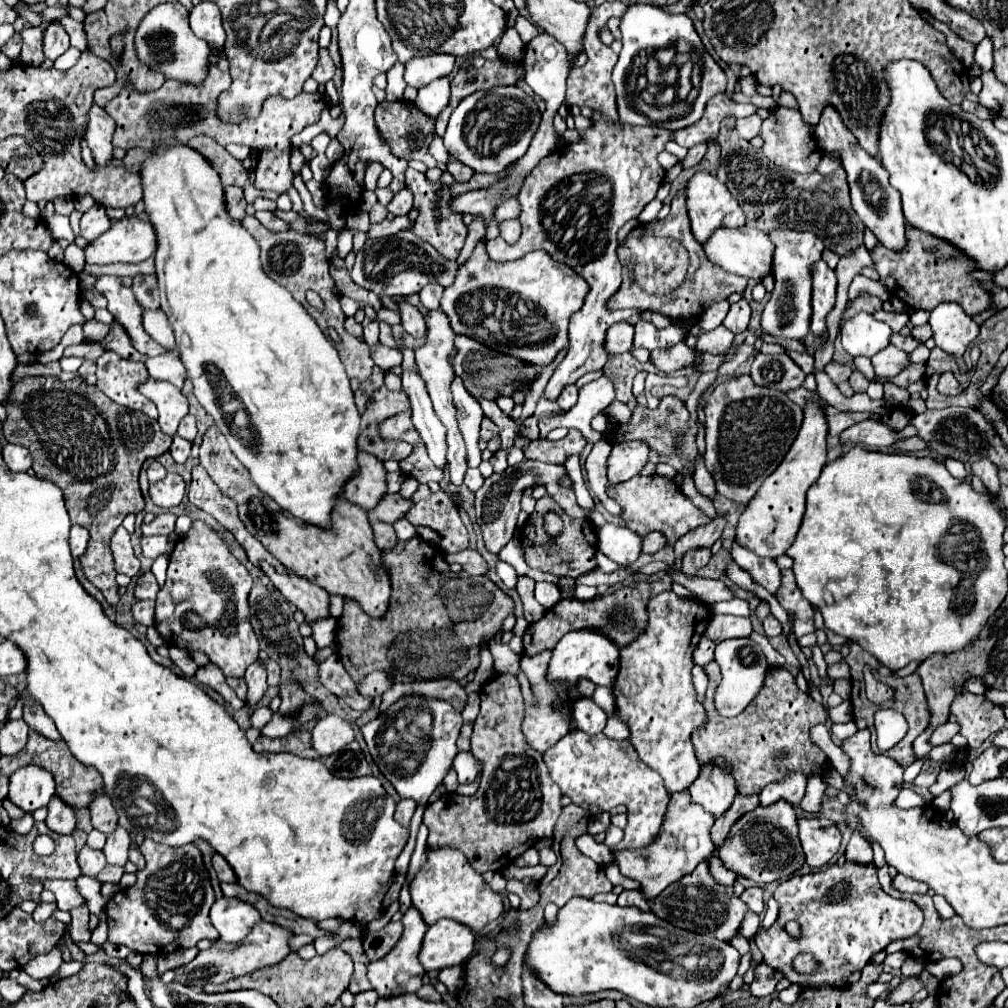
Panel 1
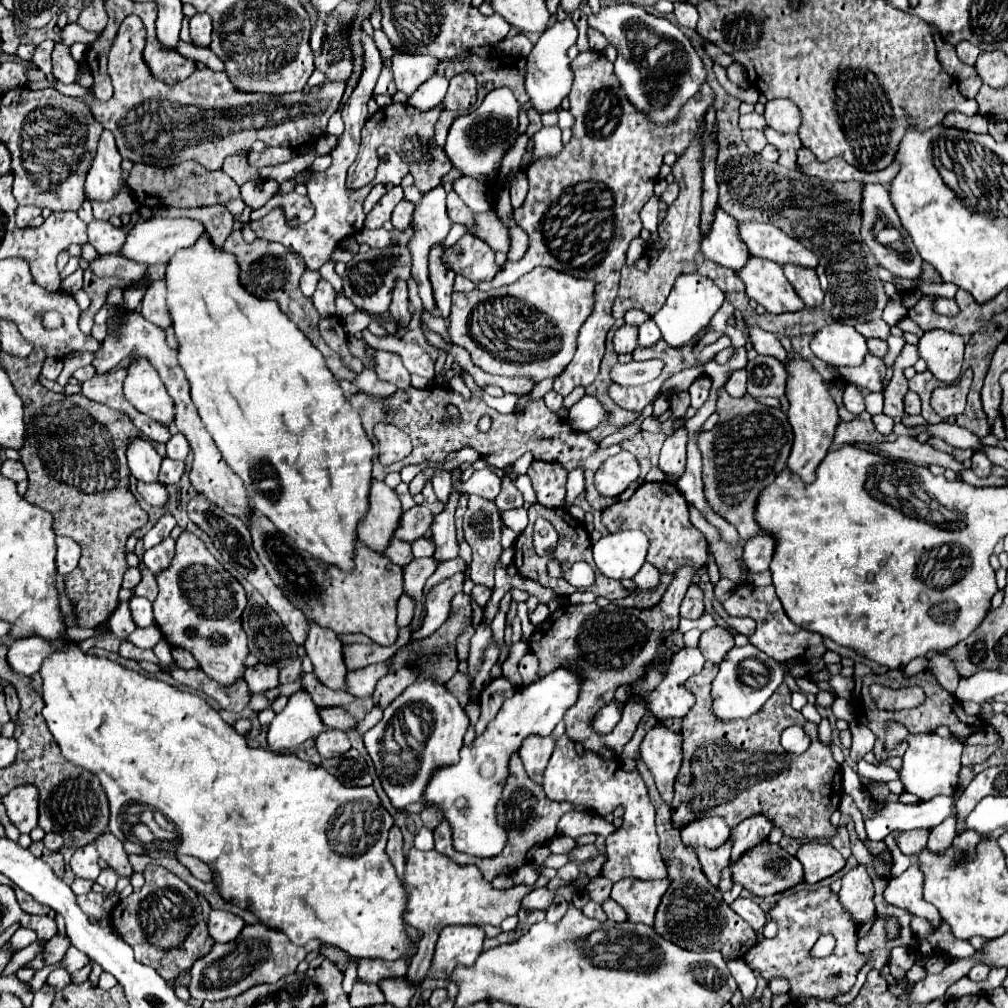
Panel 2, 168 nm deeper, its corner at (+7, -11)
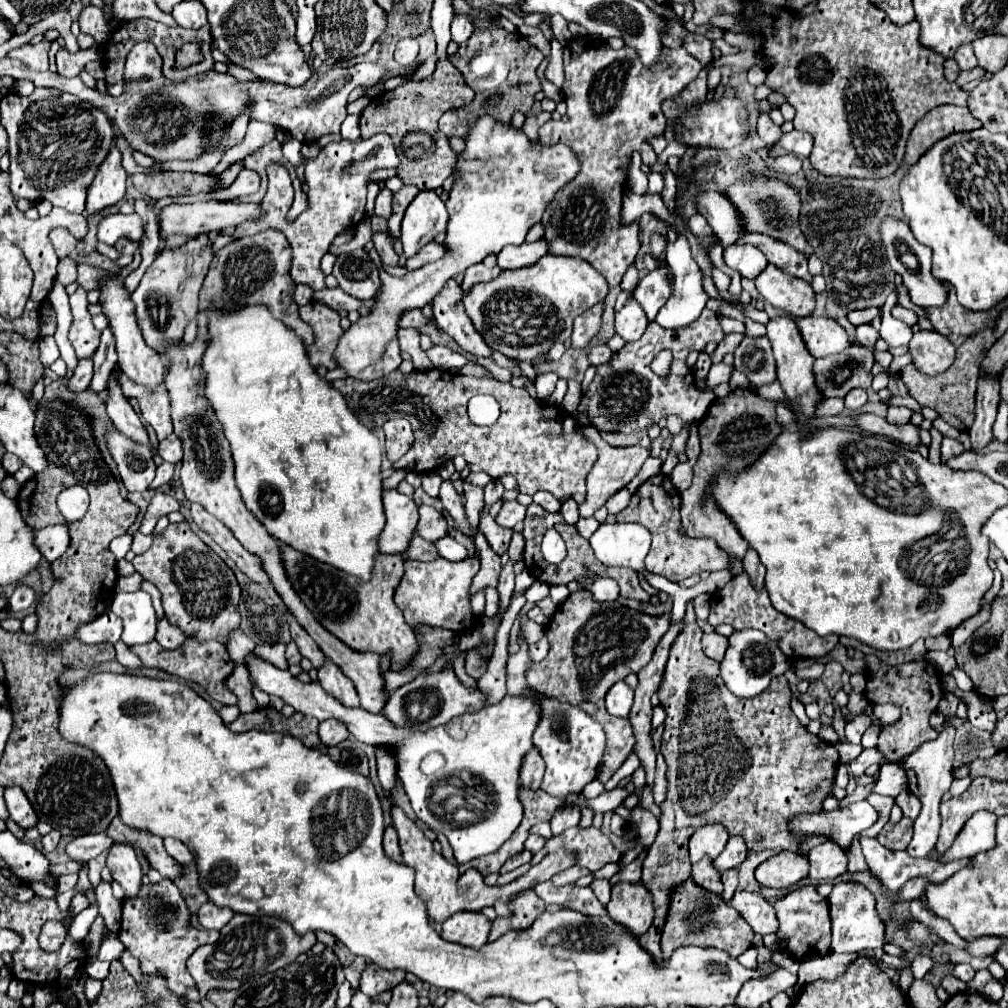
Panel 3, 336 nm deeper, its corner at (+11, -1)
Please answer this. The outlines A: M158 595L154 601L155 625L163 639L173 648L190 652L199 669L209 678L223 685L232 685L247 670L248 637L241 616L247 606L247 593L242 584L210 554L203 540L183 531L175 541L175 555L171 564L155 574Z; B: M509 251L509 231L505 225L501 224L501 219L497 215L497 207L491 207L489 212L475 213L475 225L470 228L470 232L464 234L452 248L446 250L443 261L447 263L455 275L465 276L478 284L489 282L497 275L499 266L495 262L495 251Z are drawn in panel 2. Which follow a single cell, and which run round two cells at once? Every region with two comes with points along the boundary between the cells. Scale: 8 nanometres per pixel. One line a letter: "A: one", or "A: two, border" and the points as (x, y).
A: one
B: two, border (470, 232), (479, 239), (482, 239), (494, 251)

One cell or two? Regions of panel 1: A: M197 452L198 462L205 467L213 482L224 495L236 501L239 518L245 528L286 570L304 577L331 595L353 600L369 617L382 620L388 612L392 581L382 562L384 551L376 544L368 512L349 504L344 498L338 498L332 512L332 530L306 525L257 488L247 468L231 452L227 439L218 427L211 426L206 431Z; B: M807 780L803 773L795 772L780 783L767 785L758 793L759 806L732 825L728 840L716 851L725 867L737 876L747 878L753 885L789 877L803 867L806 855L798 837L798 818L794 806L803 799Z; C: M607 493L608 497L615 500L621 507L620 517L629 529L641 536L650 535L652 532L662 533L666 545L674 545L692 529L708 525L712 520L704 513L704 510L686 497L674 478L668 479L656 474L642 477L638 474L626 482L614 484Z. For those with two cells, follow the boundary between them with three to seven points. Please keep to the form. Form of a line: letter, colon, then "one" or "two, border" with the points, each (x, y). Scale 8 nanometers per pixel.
A: one
B: two, border (759, 806), (777, 802), (781, 799), (786, 800), (793, 806)
C: one

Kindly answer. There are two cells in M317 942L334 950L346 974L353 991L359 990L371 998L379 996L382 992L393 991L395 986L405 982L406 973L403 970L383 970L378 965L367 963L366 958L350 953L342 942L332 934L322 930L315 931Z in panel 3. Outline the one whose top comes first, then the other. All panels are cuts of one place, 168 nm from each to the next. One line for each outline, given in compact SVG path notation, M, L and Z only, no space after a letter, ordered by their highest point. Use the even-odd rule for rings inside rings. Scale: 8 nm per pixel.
M319 930L315 931L315 936L317 936L317 942L322 942L326 947L334 950L346 974L346 981L353 991L359 990L363 970L367 968L366 958L350 953L350 950L347 950L346 946L343 946L342 942L330 933Z
M367 963L359 983L359 991L371 998L382 992L393 991L395 986L405 982L406 973L403 970L383 970L378 965Z

